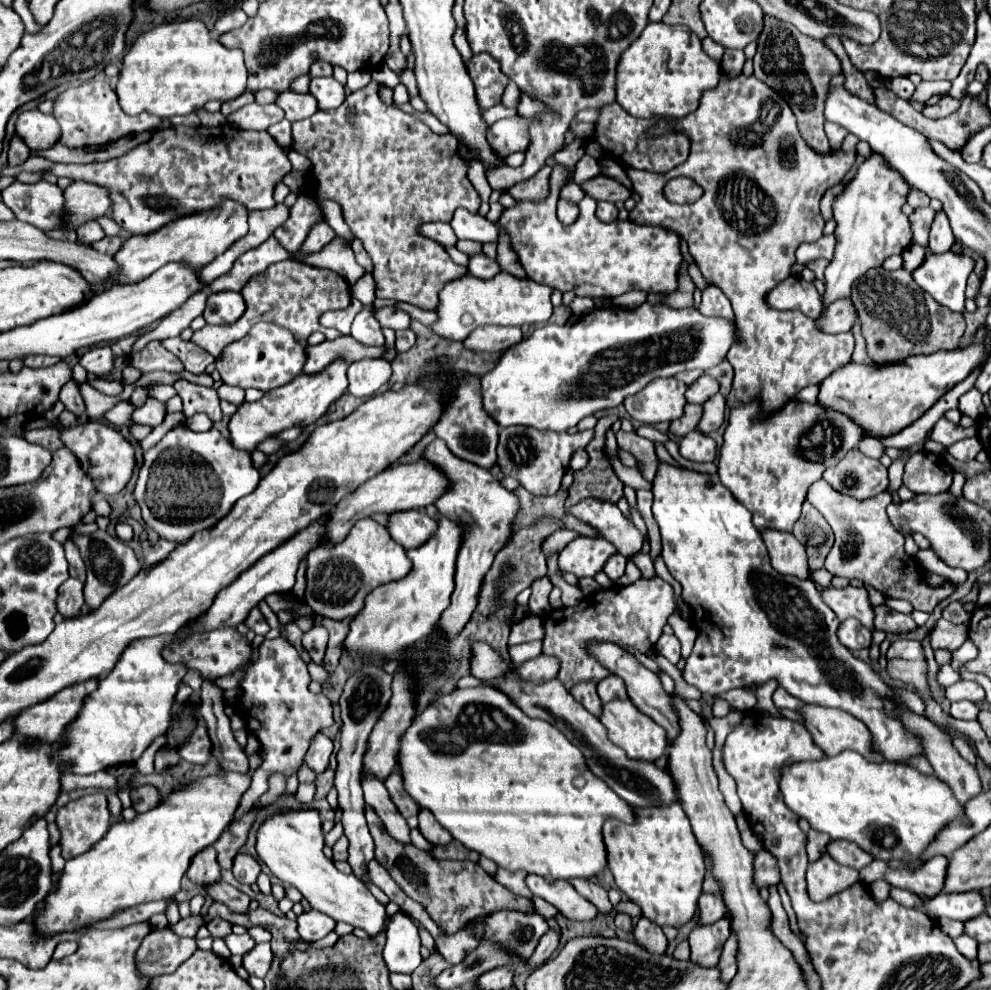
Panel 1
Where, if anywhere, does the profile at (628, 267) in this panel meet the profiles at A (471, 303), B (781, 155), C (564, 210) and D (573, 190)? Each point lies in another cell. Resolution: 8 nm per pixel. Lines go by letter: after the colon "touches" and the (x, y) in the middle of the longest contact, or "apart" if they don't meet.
A: touches (540, 282)
B: touches (653, 225)
C: touches (559, 219)
D: touches (562, 186)

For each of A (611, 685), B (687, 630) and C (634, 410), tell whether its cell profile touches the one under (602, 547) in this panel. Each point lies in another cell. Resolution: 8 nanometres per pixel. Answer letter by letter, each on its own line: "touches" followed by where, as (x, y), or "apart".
A: apart
B: apart
C: apart

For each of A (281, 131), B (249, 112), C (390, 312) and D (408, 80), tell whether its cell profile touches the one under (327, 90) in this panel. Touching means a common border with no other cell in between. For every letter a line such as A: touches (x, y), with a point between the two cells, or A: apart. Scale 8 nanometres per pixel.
A: apart
B: apart
C: apart
D: apart

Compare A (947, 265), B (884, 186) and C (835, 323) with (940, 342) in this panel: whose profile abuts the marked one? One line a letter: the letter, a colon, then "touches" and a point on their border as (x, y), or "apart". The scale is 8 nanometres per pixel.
A: touches (932, 297)
B: touches (859, 278)
C: touches (853, 306)

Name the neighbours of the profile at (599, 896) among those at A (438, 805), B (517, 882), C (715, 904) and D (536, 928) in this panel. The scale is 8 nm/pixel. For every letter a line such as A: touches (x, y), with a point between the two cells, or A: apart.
A: touches (583, 879)
B: apart
C: apart
D: apart

